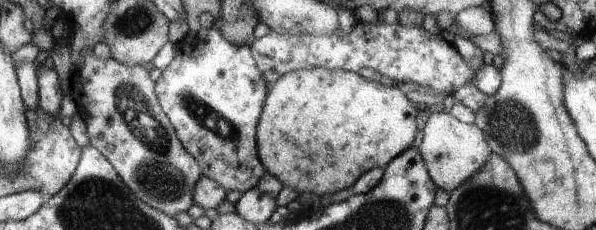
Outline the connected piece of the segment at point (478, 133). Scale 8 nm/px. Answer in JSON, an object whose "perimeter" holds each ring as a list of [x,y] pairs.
{"perimeter":[[[440,107],[431,109],[424,120],[423,139],[419,146],[424,163],[432,179],[436,181],[438,189],[447,192],[456,190],[461,183],[471,179],[491,157],[493,151],[487,136],[476,124],[461,122]]]}

